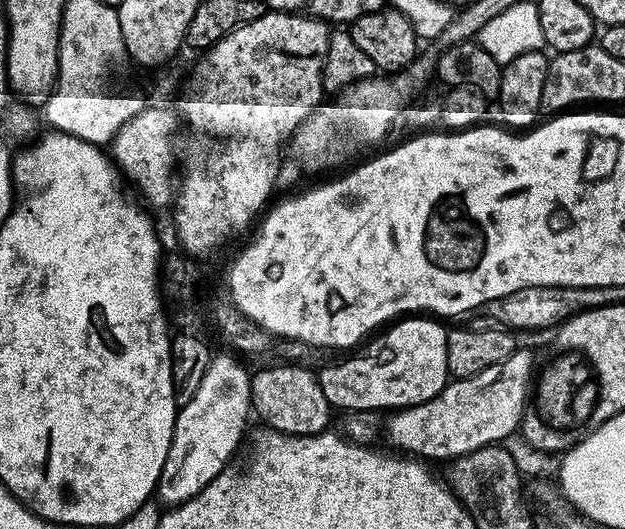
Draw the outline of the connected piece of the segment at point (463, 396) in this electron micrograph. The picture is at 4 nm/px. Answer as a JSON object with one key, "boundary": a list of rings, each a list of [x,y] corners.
{"boundary":[[[517,350],[505,358],[505,362],[497,362],[497,366],[481,370],[481,374],[464,380],[452,379],[437,395],[429,398],[429,402],[398,409],[388,424],[386,421],[385,436],[391,439],[393,447],[400,448],[395,449],[400,453],[427,462],[450,462],[459,456],[468,456],[473,450],[498,445],[506,436],[514,437],[520,427],[523,410],[528,407],[532,388],[531,356]]]}

